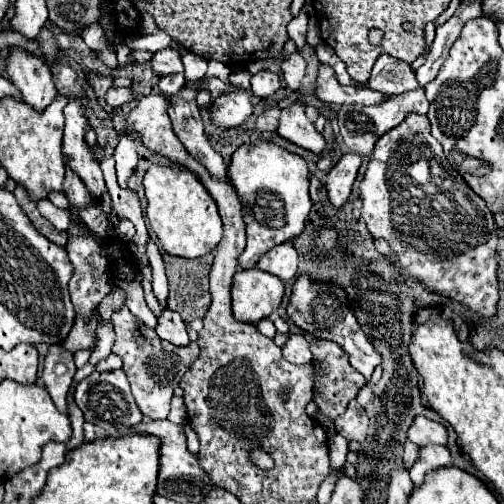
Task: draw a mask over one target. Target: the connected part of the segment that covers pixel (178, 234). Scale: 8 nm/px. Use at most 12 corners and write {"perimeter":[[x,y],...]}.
{"perimeter":[[151,165],[147,217],[169,255],[221,241],[217,203],[193,171]]}

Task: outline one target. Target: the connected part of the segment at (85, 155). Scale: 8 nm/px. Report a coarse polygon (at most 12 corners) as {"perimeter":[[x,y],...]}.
{"perimeter":[[69,99],[63,153],[91,195],[105,191],[99,161],[85,141],[83,101]]}

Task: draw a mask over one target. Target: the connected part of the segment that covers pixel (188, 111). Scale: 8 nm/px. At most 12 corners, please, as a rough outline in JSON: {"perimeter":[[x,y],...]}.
{"perimeter":[[195,91],[171,95],[169,117],[185,149],[231,185],[227,163],[203,133]]}

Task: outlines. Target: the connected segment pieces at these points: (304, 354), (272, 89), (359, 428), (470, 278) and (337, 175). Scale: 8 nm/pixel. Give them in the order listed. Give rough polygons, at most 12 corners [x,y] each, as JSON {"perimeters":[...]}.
{"perimeters":[[[291,335],[283,345],[289,363],[305,365],[313,361],[309,341],[303,335]],[[259,71],[251,79],[257,97],[269,97],[281,89],[281,77]],[[353,399],[335,419],[335,429],[349,441],[365,441],[369,417]],[[425,115],[377,141],[361,219],[401,277],[483,317],[495,219]],[[345,153],[327,175],[335,209],[347,203],[361,157]]]}

